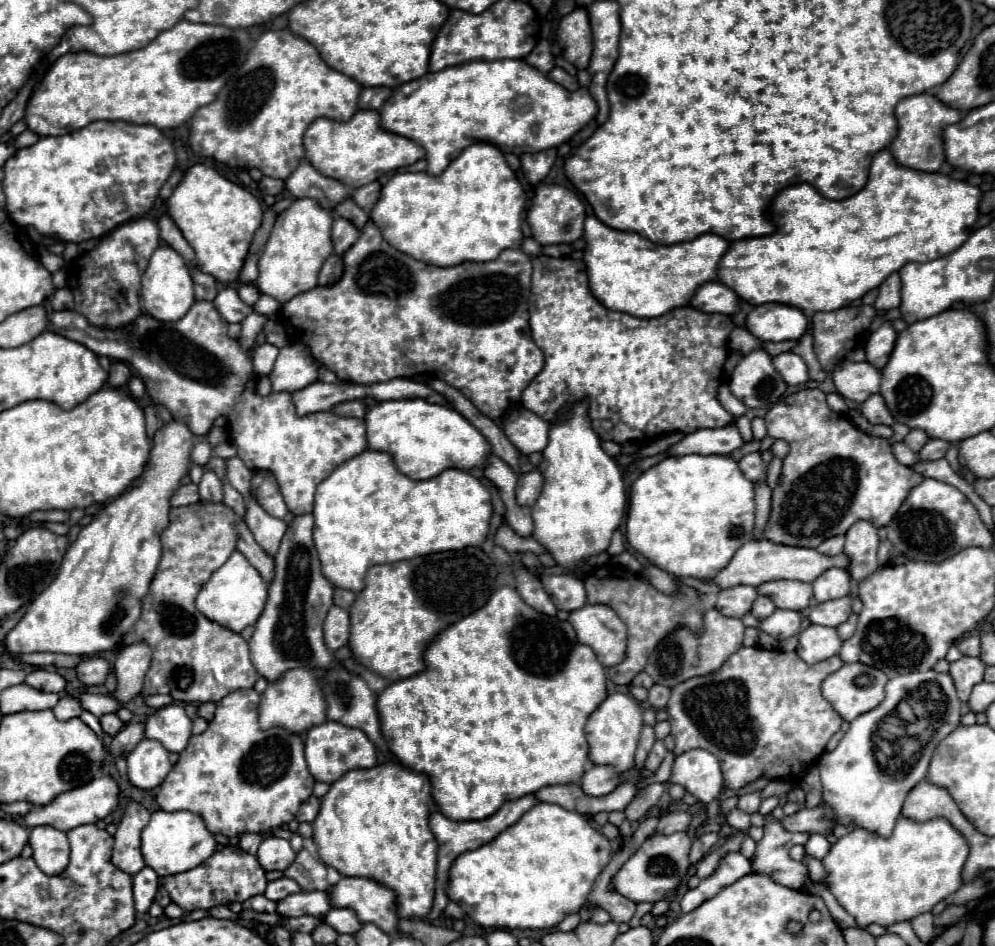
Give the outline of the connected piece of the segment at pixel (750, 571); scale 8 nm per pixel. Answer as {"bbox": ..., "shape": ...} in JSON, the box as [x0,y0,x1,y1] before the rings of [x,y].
{"bbox":[709,538,849,588],"shape":[[[765,538],[759,540],[749,540],[745,546],[741,546],[737,550],[737,554],[731,558],[731,562],[727,564],[727,568],[723,568],[719,574],[715,574],[713,578],[709,578],[709,582],[715,582],[717,586],[725,588],[733,588],[733,586],[759,586],[761,582],[769,582],[769,580],[781,580],[781,578],[791,578],[791,580],[803,580],[803,582],[813,582],[817,576],[821,576],[825,570],[829,568],[845,568],[849,566],[847,556],[839,554],[839,556],[823,556],[817,550],[809,550],[809,548],[791,548],[791,546],[777,546]]]}

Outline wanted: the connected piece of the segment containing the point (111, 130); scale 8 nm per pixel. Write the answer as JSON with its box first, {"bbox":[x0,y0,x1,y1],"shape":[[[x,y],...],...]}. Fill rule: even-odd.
{"bbox":[3,122,175,242],"shape":[[[91,122],[89,126],[65,136],[43,136],[33,146],[17,150],[5,164],[3,192],[5,210],[19,226],[33,226],[43,236],[55,236],[61,242],[85,242],[101,238],[119,224],[145,216],[175,166],[173,142],[155,126],[131,122]]]}

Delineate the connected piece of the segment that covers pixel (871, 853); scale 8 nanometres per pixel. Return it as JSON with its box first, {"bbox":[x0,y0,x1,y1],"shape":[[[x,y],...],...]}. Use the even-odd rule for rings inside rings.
{"bbox":[821,816,967,928],"shape":[[[901,816],[889,838],[877,838],[857,828],[839,838],[821,860],[827,874],[823,884],[855,918],[859,928],[869,924],[887,928],[931,912],[937,902],[957,892],[967,854],[965,838],[943,818],[919,824]]]}

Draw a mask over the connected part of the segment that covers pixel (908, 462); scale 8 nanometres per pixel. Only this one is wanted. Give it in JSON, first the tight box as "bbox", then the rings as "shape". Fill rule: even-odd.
{"bbox":[893,442,917,466],"shape":[[[903,442],[893,444],[893,456],[897,458],[899,464],[905,464],[905,466],[913,466],[917,462],[917,454],[913,454]]]}

